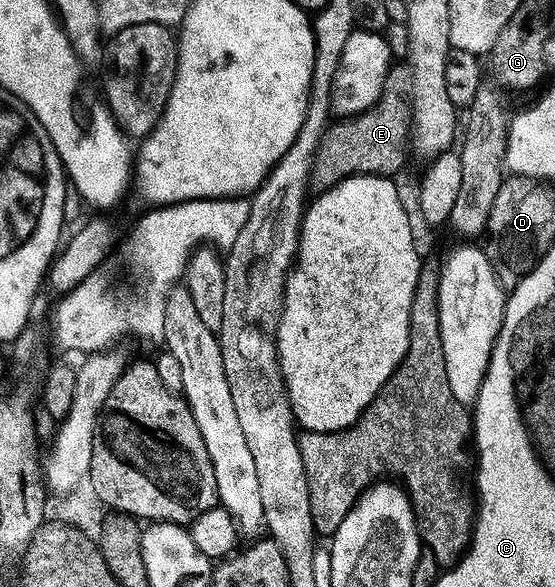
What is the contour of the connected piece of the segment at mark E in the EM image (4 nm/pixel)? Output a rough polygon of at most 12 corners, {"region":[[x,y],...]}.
{"region":[[411,69],[381,95],[330,122],[309,191],[353,175],[396,176],[410,158]]}

